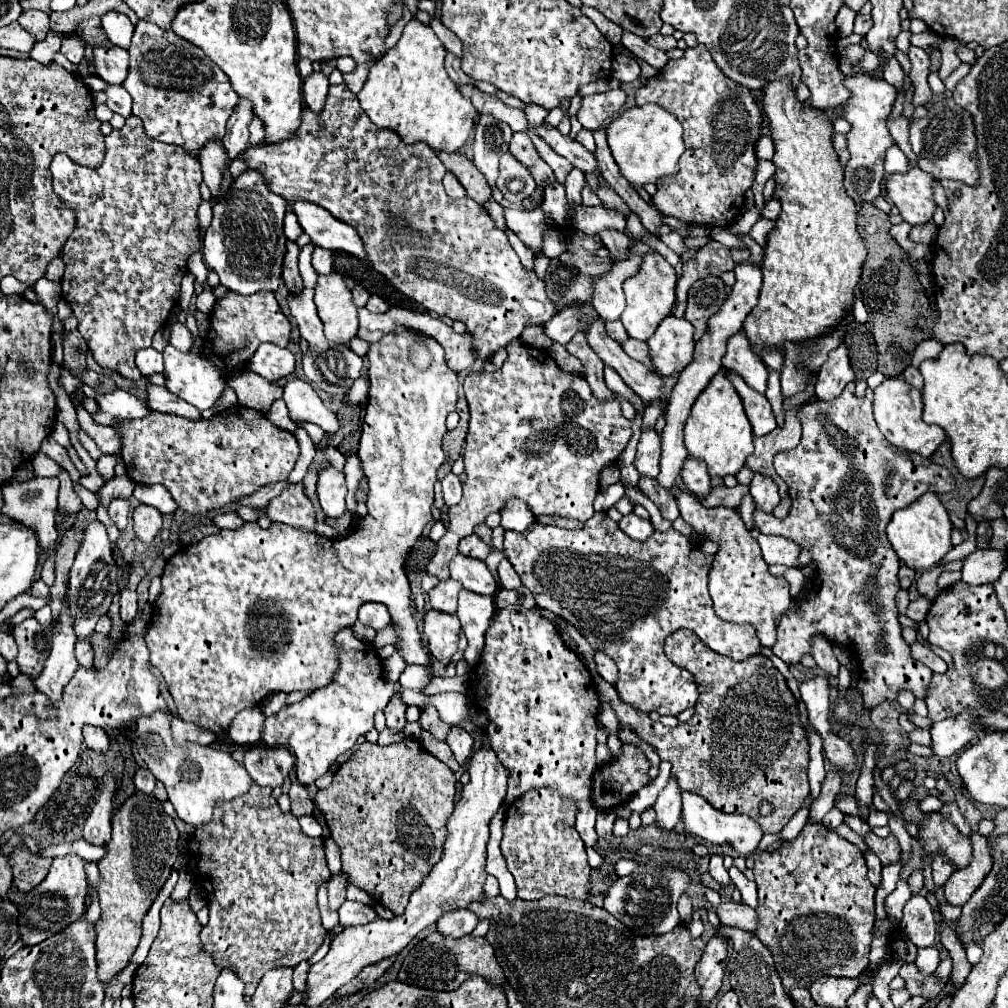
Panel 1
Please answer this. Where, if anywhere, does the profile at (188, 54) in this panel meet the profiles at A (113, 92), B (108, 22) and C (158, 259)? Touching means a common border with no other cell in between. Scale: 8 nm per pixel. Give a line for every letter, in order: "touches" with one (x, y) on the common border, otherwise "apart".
A: touches (130, 96)
B: touches (131, 36)
C: touches (156, 138)

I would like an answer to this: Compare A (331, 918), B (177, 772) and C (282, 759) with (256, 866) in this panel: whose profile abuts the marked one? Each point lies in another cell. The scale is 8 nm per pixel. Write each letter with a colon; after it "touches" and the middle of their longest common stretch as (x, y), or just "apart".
A: touches (318, 906)
B: touches (224, 802)
C: touches (261, 785)

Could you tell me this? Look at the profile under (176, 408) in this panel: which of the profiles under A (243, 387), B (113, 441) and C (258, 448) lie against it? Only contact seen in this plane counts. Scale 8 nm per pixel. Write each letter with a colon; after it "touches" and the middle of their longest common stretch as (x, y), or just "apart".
A: apart
B: apart
C: touches (177, 415)

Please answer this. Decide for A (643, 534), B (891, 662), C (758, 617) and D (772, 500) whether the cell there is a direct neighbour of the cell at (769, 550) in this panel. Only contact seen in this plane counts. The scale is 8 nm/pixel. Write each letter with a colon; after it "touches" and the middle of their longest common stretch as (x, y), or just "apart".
A: apart
B: touches (784, 536)
C: touches (761, 554)
D: apart

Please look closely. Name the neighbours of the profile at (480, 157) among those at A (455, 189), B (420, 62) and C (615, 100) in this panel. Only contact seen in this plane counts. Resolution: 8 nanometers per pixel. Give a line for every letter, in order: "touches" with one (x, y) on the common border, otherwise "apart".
A: apart
B: touches (475, 126)
C: apart

